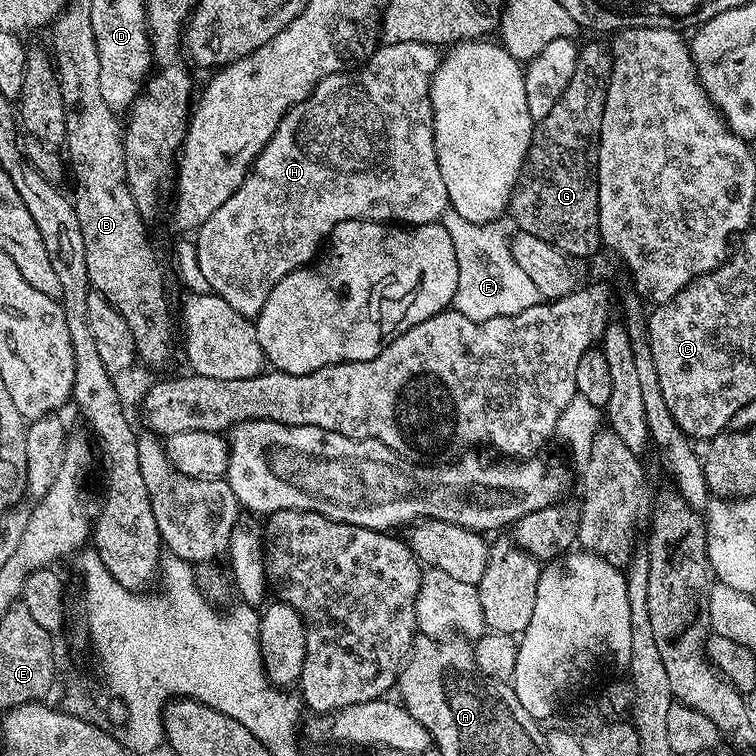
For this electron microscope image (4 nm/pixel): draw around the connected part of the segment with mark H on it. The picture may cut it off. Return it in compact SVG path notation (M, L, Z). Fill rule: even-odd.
M398 42L397 44L384 44L377 47L376 51L359 65L355 70L335 72L324 76L318 82L311 94L300 104L295 104L288 113L278 122L270 142L257 156L247 176L218 210L206 218L194 236L197 250L198 267L206 278L209 289L215 295L221 296L238 314L249 318L259 316L266 298L270 298L270 290L286 278L294 270L303 268L312 263L321 251L322 245L327 241L328 235L338 226L338 222L347 220L378 220L381 222L395 222L401 226L413 224L434 224L449 211L446 182L442 182L442 170L438 170L438 154L434 146L434 118L432 117L432 103L430 102L430 86L432 76L436 72L442 59L441 53L433 45L414 42Z

